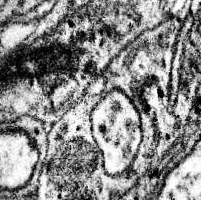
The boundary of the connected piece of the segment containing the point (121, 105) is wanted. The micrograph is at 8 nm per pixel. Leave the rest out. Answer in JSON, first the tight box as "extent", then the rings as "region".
{"extent":[93,90,141,174],"region":[[[111,90],[93,110],[93,136],[97,140],[99,150],[105,158],[107,174],[125,172],[137,156],[141,144],[141,128],[139,128],[139,112],[131,104],[131,100],[121,90]]]}

